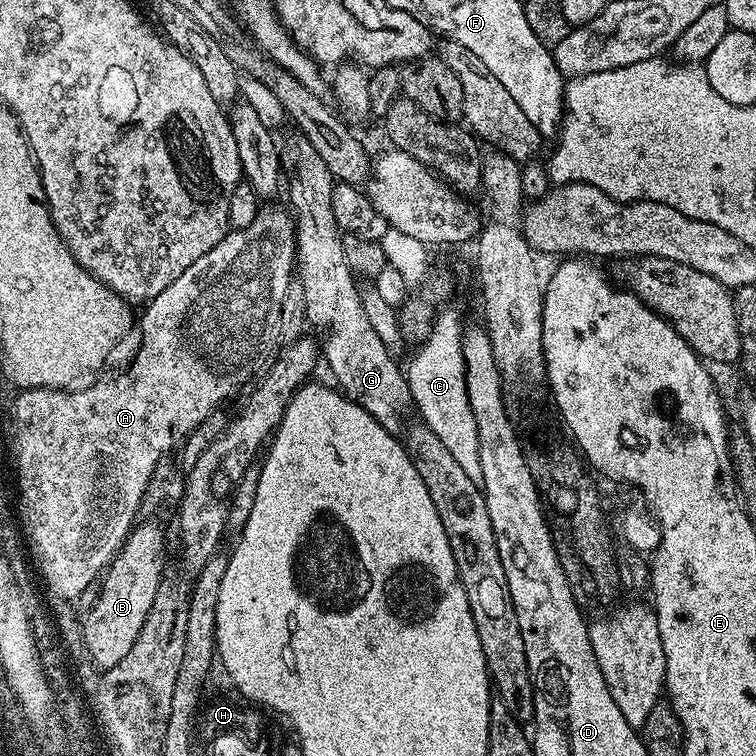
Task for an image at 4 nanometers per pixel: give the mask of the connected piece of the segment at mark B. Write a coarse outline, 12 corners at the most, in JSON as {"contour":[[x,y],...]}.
{"contour":[[133,527],[98,590],[83,651],[130,654],[166,572],[164,532]]}

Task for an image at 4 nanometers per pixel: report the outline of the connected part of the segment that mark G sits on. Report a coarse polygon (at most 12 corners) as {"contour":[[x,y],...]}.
{"contour":[[299,130],[279,149],[307,323],[339,391],[388,432],[414,408],[366,319],[332,174]]}

